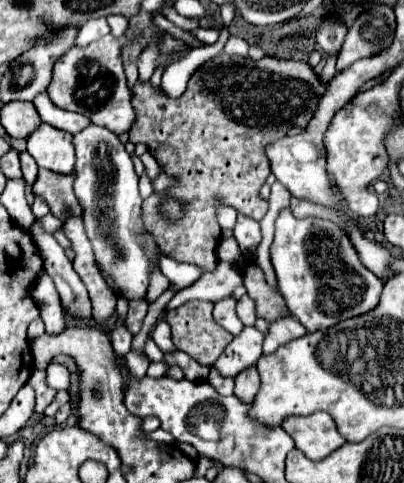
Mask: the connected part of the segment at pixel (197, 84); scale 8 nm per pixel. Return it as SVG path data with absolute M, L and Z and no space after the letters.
M220 53L220 55L216 55L214 59L206 61L202 67L198 67L198 69L194 71L194 75L190 77L190 81L188 81L186 91L184 91L178 99L172 99L172 97L168 97L168 95L164 95L164 93L158 93L158 89L156 89L150 81L144 83L144 81L138 79L138 81L134 83L134 99L132 99L132 101L134 101L134 107L136 107L136 111L138 111L138 119L136 119L138 123L132 127L128 139L130 139L130 143L134 143L134 145L144 143L144 145L148 147L148 153L162 165L162 169L164 169L168 175L180 177L180 185L174 187L174 189L170 189L168 195L174 197L174 199L184 199L184 201L186 201L186 203L184 203L184 217L182 217L180 221L176 221L176 223L168 223L168 221L164 221L164 219L160 217L160 211L158 211L160 195L152 195L152 205L142 205L142 207L144 207L144 209L142 209L142 211L144 211L144 227L146 227L146 231L148 231L150 235L156 237L156 243L158 243L158 247L162 249L164 255L168 255L168 257L172 257L172 259L176 259L176 261L182 261L182 263L198 265L198 267L202 269L202 273L208 273L208 271L214 271L214 269L216 269L216 265L218 265L216 247L218 247L218 243L222 241L222 229L220 229L218 219L216 219L216 205L218 205L218 203L230 205L230 207L234 207L240 215L246 215L246 217L264 217L264 215L266 215L266 211L268 211L268 201L264 201L264 199L258 197L260 187L264 185L266 177L270 175L270 167L268 167L268 159L264 157L264 149L266 149L270 143L274 143L274 141L278 141L280 137L284 137L290 127L294 127L294 125L298 125L298 127L306 125L306 123L310 121L310 117L312 117L312 113L314 113L314 109L316 109L316 105L318 105L318 99L320 99L320 95L324 93L324 89L326 89L326 87L318 81L318 77L316 77L314 71L310 69L310 65L304 63L304 61L294 61L294 59L282 61L282 59L274 59L274 57L262 57L262 59L254 61L254 59L250 59L250 57L238 57L238 55L226 55L226 53Z

